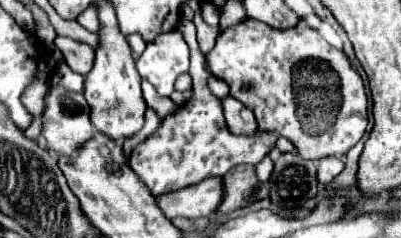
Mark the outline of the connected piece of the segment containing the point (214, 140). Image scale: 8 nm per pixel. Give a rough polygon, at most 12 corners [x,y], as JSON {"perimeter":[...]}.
{"perimeter":[[193,21],[193,95],[129,157],[153,195],[255,165],[277,135],[235,137]]}

